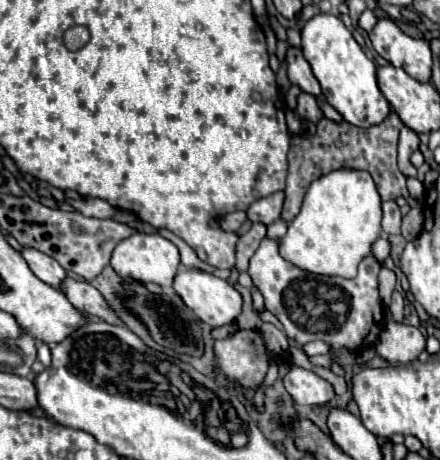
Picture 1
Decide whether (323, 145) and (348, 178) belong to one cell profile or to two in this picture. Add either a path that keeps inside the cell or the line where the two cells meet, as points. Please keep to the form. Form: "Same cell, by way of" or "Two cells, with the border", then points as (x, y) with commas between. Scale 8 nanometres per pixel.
Two cells, with the border (302, 207), (307, 189), (314, 180), (317, 180), (321, 175), (326, 175), (331, 171), (342, 168), (368, 171), (375, 182), (382, 202)

